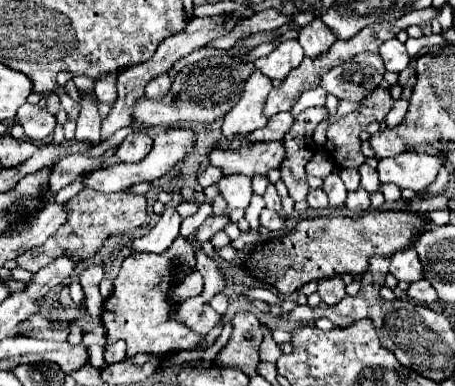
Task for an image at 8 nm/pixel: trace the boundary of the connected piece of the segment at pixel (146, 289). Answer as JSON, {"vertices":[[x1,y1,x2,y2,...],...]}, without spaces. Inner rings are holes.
{"vertices":[[211,215,199,227,195,243,189,243,185,237,177,237,175,243,169,247,169,251,161,255,133,253,123,261,121,271,113,281,113,293,103,303,101,321,107,329,107,345,123,339,127,343,127,357,133,357,135,353,165,355,171,351,195,349,203,341,203,335,197,335,183,323,171,319,173,303,167,299,167,293,173,287,173,269,177,269,181,263,189,263,191,267,195,267,193,247,203,245,203,241,209,241,217,231,223,231,227,223,229,223,227,215,223,217]]}

